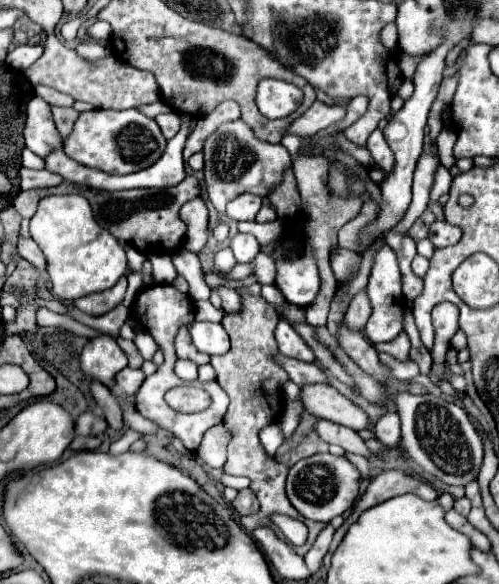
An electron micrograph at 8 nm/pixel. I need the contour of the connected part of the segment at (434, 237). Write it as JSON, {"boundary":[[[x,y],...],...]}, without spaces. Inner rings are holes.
{"boundary":[[[436,220],[432,226],[430,226],[430,232],[428,232],[428,240],[436,246],[436,248],[444,248],[444,246],[450,246],[450,244],[456,244],[460,240],[462,232],[458,226],[452,226],[448,224],[446,220]]]}

